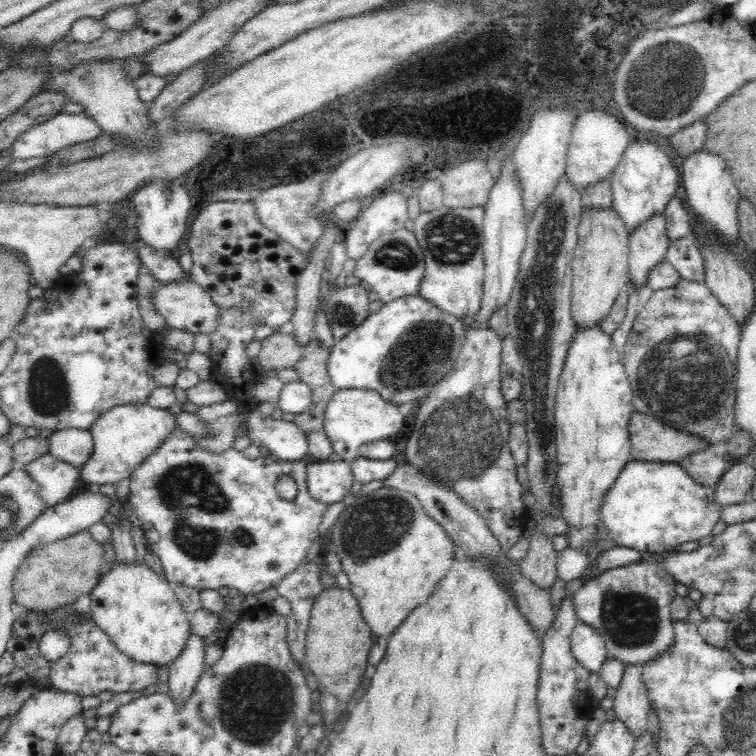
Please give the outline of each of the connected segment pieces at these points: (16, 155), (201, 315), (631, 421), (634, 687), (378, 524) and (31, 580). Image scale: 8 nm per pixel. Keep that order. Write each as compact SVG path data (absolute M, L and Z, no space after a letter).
M56 113L18 134L9 156L13 161L48 157L66 146L92 140L100 133L102 130L89 116Z
M178 278L168 284L156 282L155 289L149 298L155 311L174 328L182 328L192 334L195 332L209 334L213 328L216 328L219 307L212 302L210 295L191 278Z
M632 411L628 419L631 458L677 463L692 451L712 447L694 434L674 430L656 418Z
M624 665L616 692L613 699L616 717L624 721L638 738L648 730L646 714L650 708L648 687L642 681L642 669L638 665Z
M382 486L370 494L356 496L331 526L329 538L332 541L331 549L340 558L342 572L349 580L349 589L356 597L362 617L374 637L376 634L390 636L400 620L406 618L406 614L426 602L437 587L439 578L448 572L451 558L456 552L453 538L448 537L444 528L428 517L412 494L388 486Z
M88 530L32 550L14 576L13 602L32 613L54 612L66 607L94 588L103 568L103 554L102 545L90 537Z

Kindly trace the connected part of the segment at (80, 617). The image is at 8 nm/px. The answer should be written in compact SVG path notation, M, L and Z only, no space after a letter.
M90 613L68 614L63 630L68 633L71 645L64 656L50 663L48 689L84 696L96 695L103 690L120 694L126 691L142 691L158 681L158 667L136 661L120 651L108 633L97 626Z

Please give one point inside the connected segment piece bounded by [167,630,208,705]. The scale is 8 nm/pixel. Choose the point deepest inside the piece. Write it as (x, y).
(187, 667)

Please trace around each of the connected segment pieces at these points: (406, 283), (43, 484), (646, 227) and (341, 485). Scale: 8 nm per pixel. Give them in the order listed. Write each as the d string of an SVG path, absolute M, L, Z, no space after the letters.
M402 228L379 235L368 252L356 261L353 280L363 284L380 302L388 304L402 296L417 295L424 269L423 252L414 233Z
M48 453L26 464L24 469L40 488L40 497L46 507L67 501L79 480L78 467Z
M663 213L650 215L629 230L628 278L638 288L646 284L648 269L665 258L669 240Z
M306 459L305 466L307 490L312 499L332 505L351 493L354 481L348 462Z

